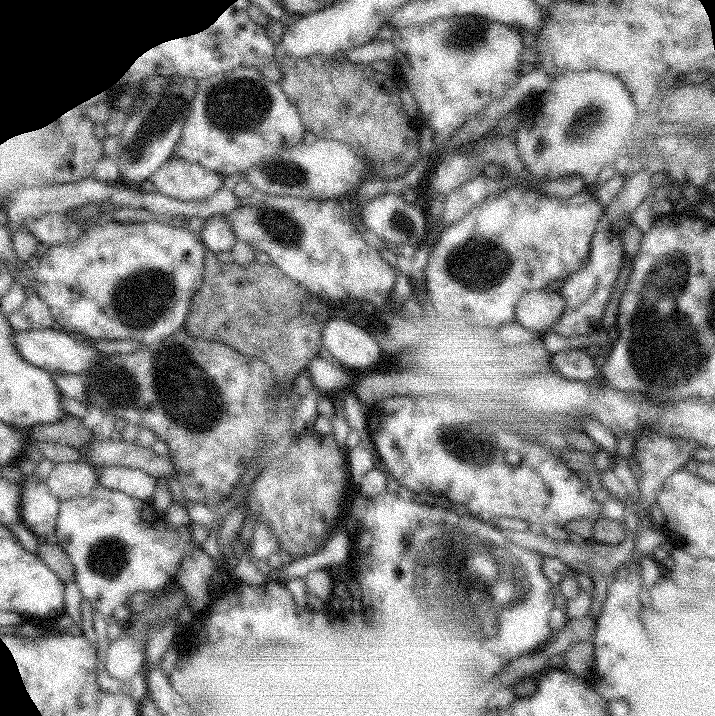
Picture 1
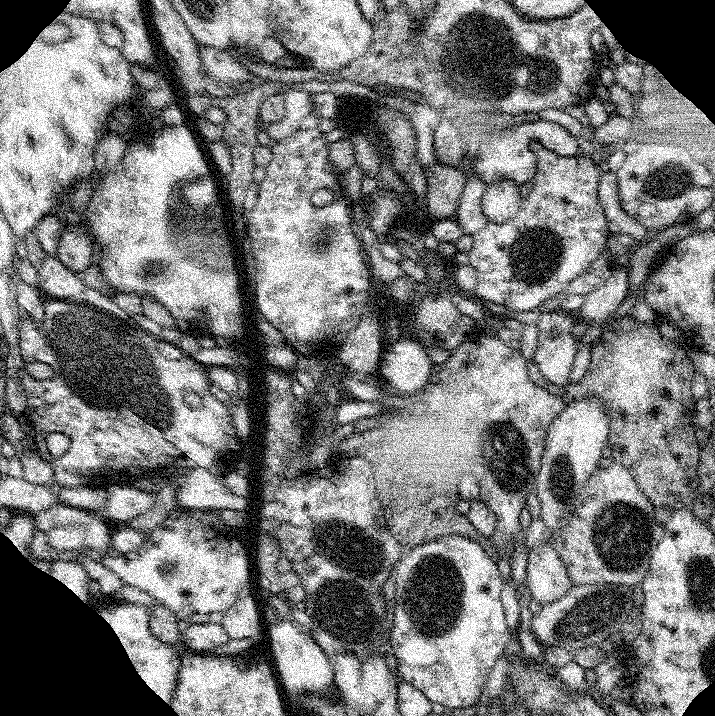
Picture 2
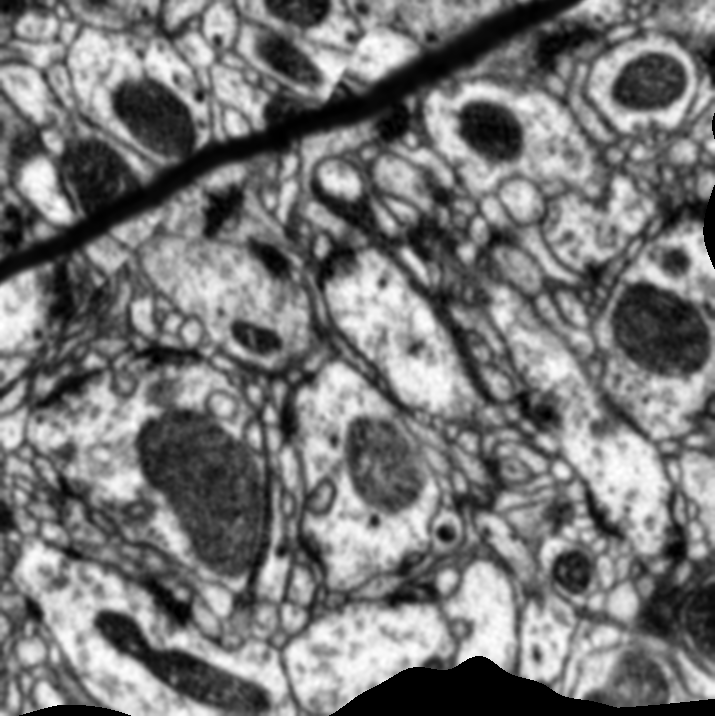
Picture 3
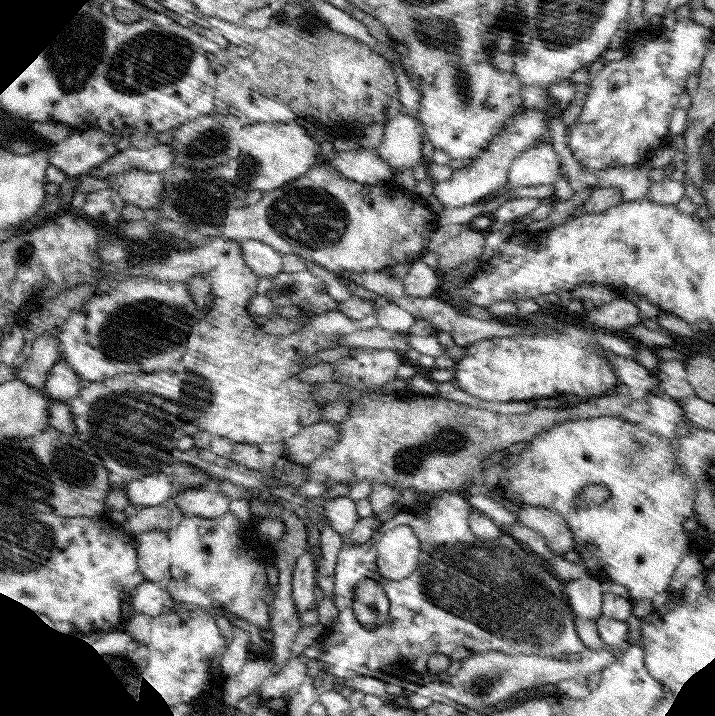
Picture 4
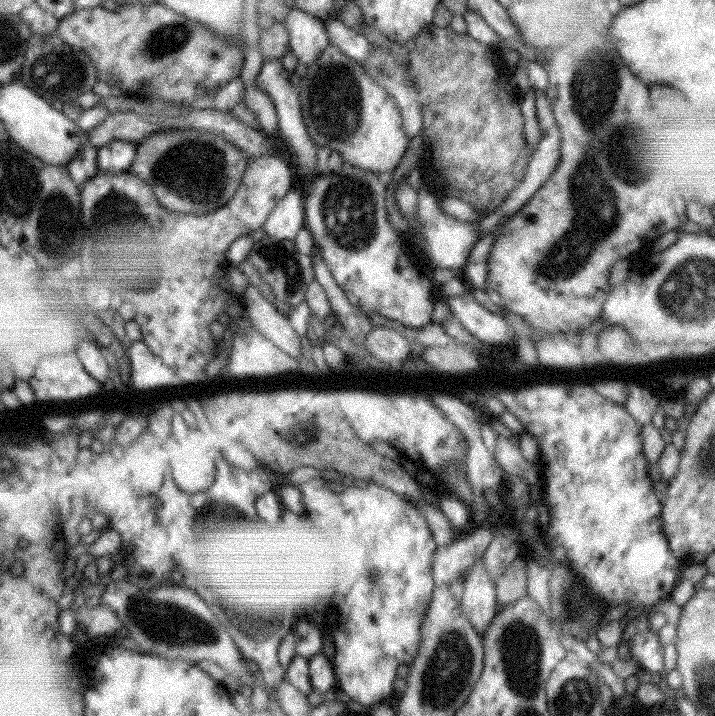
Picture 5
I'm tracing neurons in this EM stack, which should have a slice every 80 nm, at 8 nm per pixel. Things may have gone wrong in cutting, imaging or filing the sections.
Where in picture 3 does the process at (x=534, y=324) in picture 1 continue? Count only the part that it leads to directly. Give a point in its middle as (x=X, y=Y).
(x=523, y=202)

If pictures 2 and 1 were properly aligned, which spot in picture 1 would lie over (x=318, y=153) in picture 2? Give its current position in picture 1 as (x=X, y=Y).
(x=561, y=479)

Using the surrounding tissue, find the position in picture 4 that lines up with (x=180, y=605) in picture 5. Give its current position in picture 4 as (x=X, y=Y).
(x=480, y=661)

